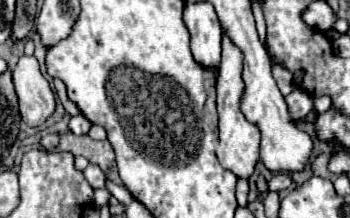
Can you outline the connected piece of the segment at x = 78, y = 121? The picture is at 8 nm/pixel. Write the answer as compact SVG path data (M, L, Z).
M81 113L75 115L75 117L71 117L71 121L69 121L69 129L71 129L75 135L83 135L83 133L87 133L89 127L91 127L91 123L89 123L87 117L83 117Z

